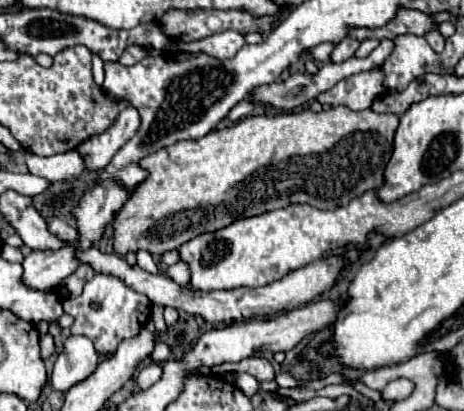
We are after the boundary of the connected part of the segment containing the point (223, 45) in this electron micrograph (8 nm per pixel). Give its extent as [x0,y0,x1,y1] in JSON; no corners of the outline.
[177,30,245,60]

